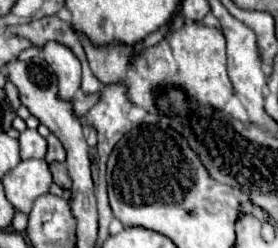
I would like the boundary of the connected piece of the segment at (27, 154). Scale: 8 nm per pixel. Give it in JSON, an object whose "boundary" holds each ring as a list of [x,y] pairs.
{"boundary":[[[26,128],[24,132],[20,132],[20,158],[44,158],[46,154],[46,140],[38,134],[38,130],[30,130]]]}

